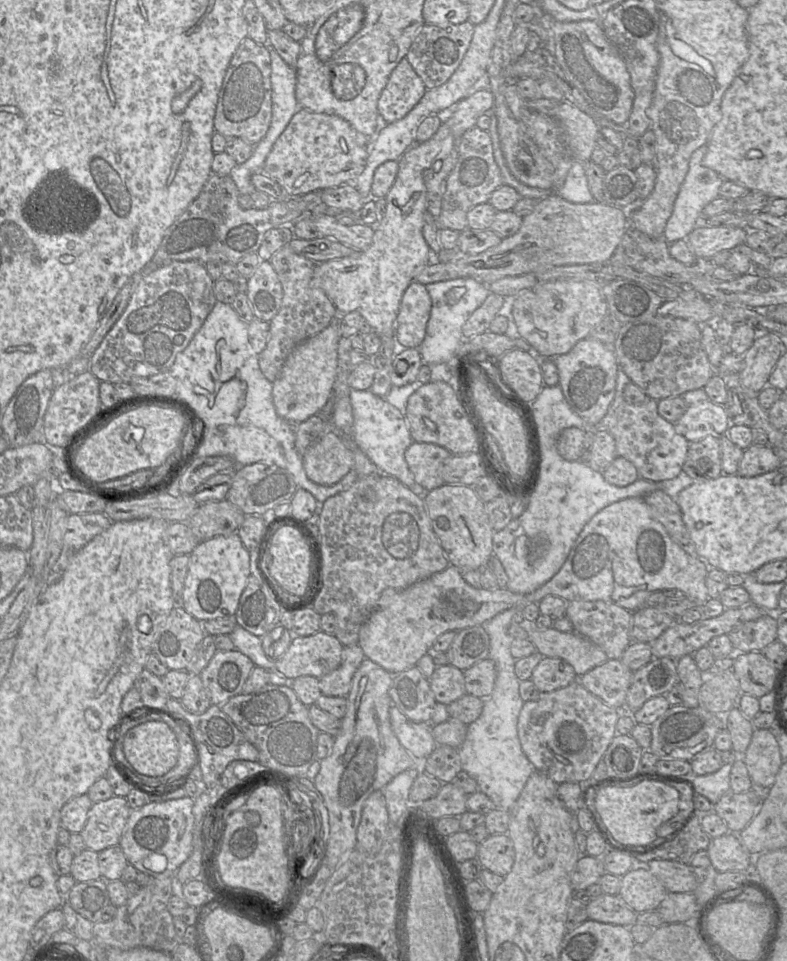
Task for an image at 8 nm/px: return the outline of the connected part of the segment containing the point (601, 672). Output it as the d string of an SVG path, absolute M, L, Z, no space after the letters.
M608 659L604 664L578 677L578 680L607 705L624 711L633 674L634 671L624 665L620 659Z

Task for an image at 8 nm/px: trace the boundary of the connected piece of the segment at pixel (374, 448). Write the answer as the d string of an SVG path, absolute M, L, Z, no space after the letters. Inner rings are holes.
M351 389L350 402L354 418L352 438L355 444L383 473L393 476L414 493L423 496L427 491L415 482L404 457L406 449L413 442L405 416L384 397L370 390Z

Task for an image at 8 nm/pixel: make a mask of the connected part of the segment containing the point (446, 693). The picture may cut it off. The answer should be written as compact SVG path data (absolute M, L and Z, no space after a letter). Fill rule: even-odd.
M450 664L436 666L429 678L436 702L449 705L467 694L463 671Z

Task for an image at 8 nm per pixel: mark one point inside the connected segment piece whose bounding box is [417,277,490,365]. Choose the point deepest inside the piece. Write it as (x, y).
(453, 301)

